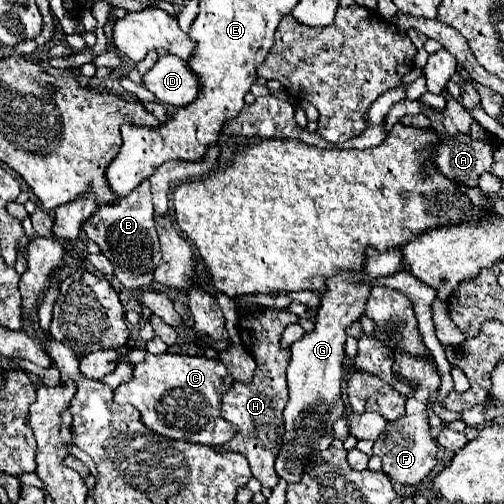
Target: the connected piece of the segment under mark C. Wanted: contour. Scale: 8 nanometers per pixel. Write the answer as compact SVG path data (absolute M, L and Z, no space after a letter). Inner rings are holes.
M162 353L148 355L134 367L134 377L114 389L116 403L130 403L142 413L146 427L168 439L196 441L202 445L224 445L236 435L236 425L228 423L222 413L222 393L232 387L234 379L228 375L220 357L208 359L204 355Z

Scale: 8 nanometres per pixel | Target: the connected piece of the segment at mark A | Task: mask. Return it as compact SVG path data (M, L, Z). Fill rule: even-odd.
M442 132L439 134L442 142L435 163L440 173L460 185L478 185L478 177L492 165L492 143L472 139L464 133L456 133L451 139Z

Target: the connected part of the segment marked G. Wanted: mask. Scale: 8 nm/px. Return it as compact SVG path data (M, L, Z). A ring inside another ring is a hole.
M392 249L386 253L368 251L368 263L364 263L364 271L360 275L338 275L336 279L332 279L332 283L328 283L328 291L322 295L322 303L316 313L314 329L310 333L304 333L300 341L290 345L292 351L292 361L288 365L290 399L284 409L286 433L282 437L282 449L276 459L276 473L288 483L298 483L306 461L314 453L328 449L328 445L334 439L332 425L340 415L344 415L346 409L342 399L342 375L344 375L342 361L344 361L344 343L346 343L344 329L364 313L364 299L368 297L370 291L370 287L364 283L374 277L392 275L400 269L402 269L400 249Z

